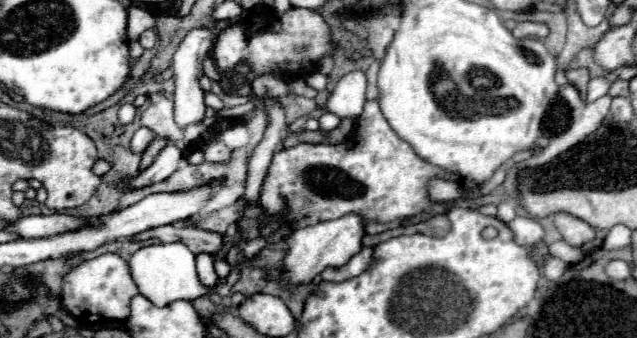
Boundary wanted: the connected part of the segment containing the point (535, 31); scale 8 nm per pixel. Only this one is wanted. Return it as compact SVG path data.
M518 23L512 29L512 35L518 37L518 39L524 39L524 37L546 37L548 35L548 27L542 25L542 23Z

